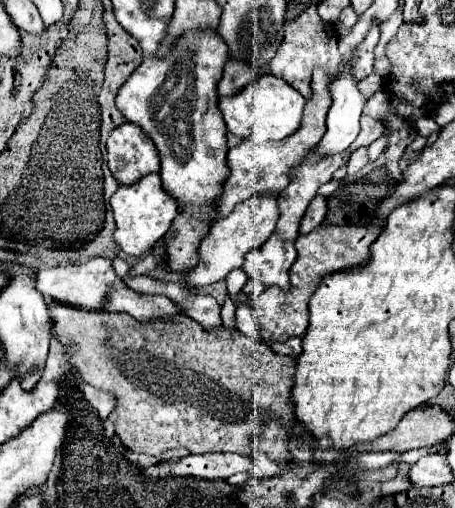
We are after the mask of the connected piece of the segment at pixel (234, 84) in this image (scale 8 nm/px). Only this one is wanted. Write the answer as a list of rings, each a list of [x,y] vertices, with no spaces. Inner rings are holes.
[[[227,62],[223,66],[223,76],[217,84],[217,98],[237,94],[253,80],[257,80],[257,78],[255,78],[255,74],[251,74],[251,70],[247,70],[247,66],[239,66],[239,62]]]

